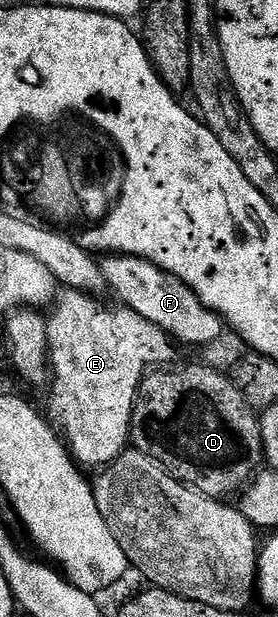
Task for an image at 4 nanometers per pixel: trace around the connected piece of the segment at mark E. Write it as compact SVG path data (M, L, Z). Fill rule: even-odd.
M65 291L56 298L53 314L48 314L46 320L53 385L47 417L63 438L69 456L78 466L92 471L112 466L125 452L131 441L137 390L146 373L172 362L169 360L175 348L173 338L155 323L113 305L104 305L87 293Z

